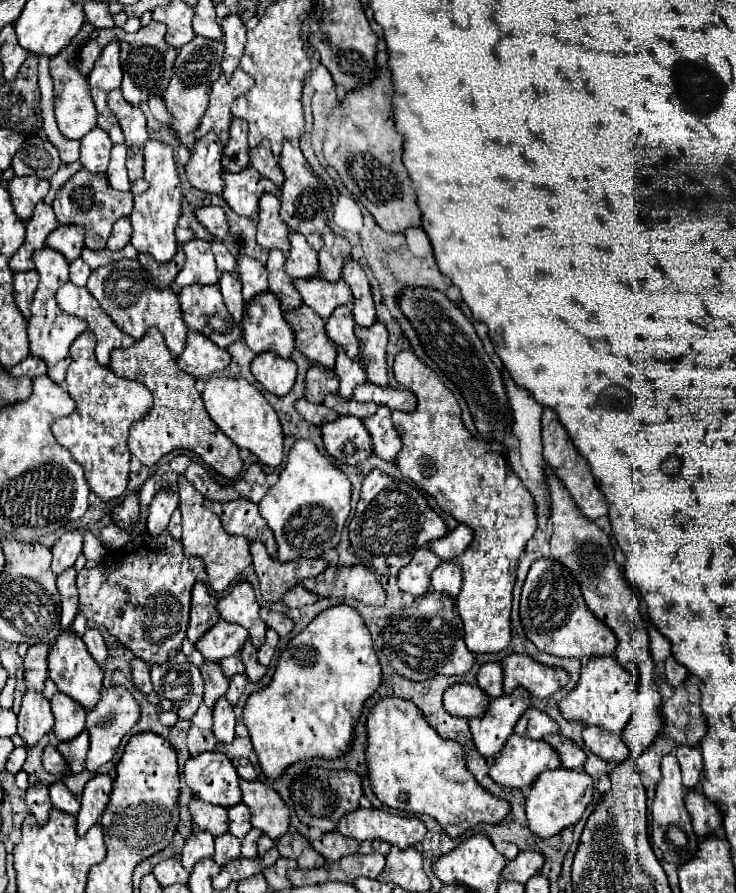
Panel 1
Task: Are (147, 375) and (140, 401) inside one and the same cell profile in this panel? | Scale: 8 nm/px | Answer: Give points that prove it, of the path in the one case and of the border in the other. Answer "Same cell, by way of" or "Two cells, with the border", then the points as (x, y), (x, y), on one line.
Two cells, with the border (109, 367), (112, 373), (115, 373), (118, 377), (139, 381), (152, 393), (152, 410), (146, 418), (133, 424), (128, 439)

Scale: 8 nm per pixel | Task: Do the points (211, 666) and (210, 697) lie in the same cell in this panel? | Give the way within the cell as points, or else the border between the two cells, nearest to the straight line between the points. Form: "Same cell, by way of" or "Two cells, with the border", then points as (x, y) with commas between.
Same cell, by way of (218, 690)

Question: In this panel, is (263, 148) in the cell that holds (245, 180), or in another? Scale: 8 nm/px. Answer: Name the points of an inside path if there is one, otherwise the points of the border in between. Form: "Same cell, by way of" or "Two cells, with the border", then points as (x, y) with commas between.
Two cells, with the border (249, 166), (256, 169), (262, 177), (272, 181), (276, 187), (281, 188)

